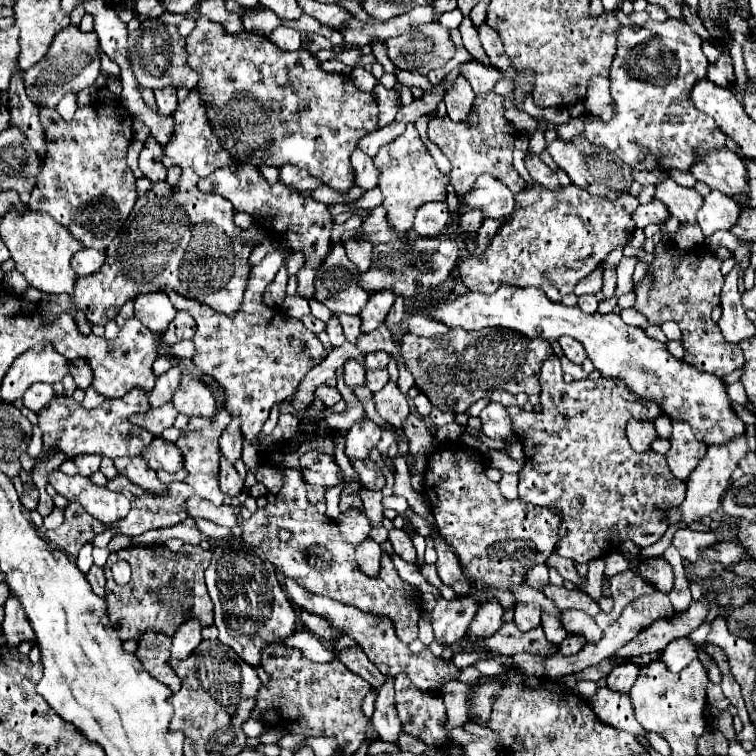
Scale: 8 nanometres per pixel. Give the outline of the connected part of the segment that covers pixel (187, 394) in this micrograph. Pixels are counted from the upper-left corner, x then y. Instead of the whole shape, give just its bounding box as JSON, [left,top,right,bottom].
[173,373,217,419]

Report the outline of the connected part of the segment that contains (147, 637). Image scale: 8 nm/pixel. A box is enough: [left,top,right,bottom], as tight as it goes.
[135,631,181,693]

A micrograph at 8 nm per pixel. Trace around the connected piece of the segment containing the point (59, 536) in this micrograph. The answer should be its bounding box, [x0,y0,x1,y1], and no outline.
[45,503,107,559]

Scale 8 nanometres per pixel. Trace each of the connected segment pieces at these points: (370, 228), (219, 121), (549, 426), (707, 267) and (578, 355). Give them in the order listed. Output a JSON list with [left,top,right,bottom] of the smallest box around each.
[[355,205,403,243],[185,15,379,189],[499,359,685,563],[633,243,745,375],[559,337,587,365]]

